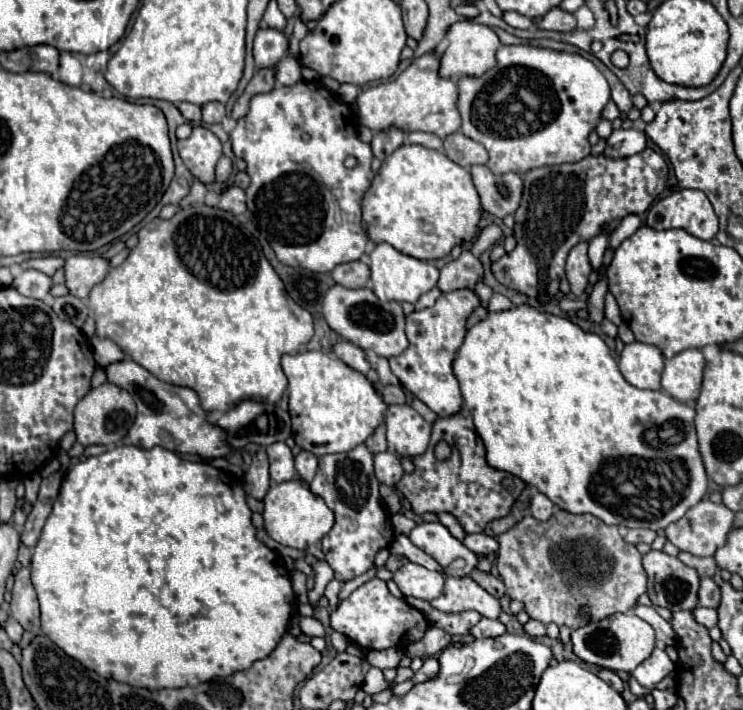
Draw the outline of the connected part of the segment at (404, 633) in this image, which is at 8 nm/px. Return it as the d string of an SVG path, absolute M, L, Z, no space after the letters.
M373 578L361 588L357 588L347 600L337 606L337 610L331 612L331 628L365 650L405 648L407 644L417 642L427 630L427 626L427 618L419 610L411 608L407 602L391 596L387 584L379 578Z

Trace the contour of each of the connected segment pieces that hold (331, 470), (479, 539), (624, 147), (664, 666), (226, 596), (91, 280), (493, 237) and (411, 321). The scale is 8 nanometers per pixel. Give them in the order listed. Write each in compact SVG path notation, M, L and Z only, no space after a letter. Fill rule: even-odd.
M361 444L343 454L321 456L319 470L309 484L309 490L321 496L335 512L335 524L321 540L321 550L335 572L335 580L347 582L361 576L373 566L375 554L381 548L389 548L393 540L391 520L381 506L379 482L373 474L373 454Z
M467 534L463 544L473 550L475 554L489 554L489 552L497 552L499 550L499 542L493 536L487 534Z
M621 128L621 130L613 130L613 134L607 138L607 148L605 154L607 156L633 156L641 150L645 150L647 146L647 136L635 128Z
M655 648L653 654L633 670L633 676L637 680L641 680L643 686L653 688L657 684L657 680L663 680L667 674L673 672L673 668L675 668L675 664L669 660L665 650Z
M115 446L99 456L85 458L67 470L59 496L33 550L31 582L39 600L41 628L57 646L61 646L61 650L103 678L113 678L117 682L149 690L195 686L247 670L255 660L267 658L273 652L281 636L287 632L293 612L297 610L297 598L293 594L283 558L261 544L255 536L255 526L251 522L251 510L245 502L241 480L221 474L211 464L183 460L161 446L153 446L151 450L139 446Z
M79 252L65 262L65 284L71 294L85 300L95 284L99 284L109 272L109 260L95 252Z
M491 224L480 230L475 242L473 242L473 246L471 246L471 252L475 256L481 256L485 250L489 250L493 247L493 244L497 244L502 237L501 228L497 224Z
M469 288L441 294L433 308L425 308L407 316L405 332L409 338L409 348L389 360L393 374L401 380L401 386L415 398L423 400L437 416L451 416L463 406L463 396L451 364L465 338L465 320L477 306L479 298Z

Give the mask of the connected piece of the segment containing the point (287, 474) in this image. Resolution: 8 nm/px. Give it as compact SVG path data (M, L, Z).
M275 442L273 446L267 446L267 456L269 456L269 474L273 482L293 480L295 476L293 454L285 442Z

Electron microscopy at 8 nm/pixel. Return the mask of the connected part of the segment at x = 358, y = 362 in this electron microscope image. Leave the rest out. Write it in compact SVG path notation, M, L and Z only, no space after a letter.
M339 340L339 342L335 344L333 352L335 352L335 356L337 356L339 360L343 360L343 362L345 362L347 366L351 366L353 370L357 370L357 372L361 372L361 374L365 374L365 376L369 374L371 366L369 366L367 356L365 356L365 352L363 352L361 348L353 346L353 344L347 342L347 340Z

